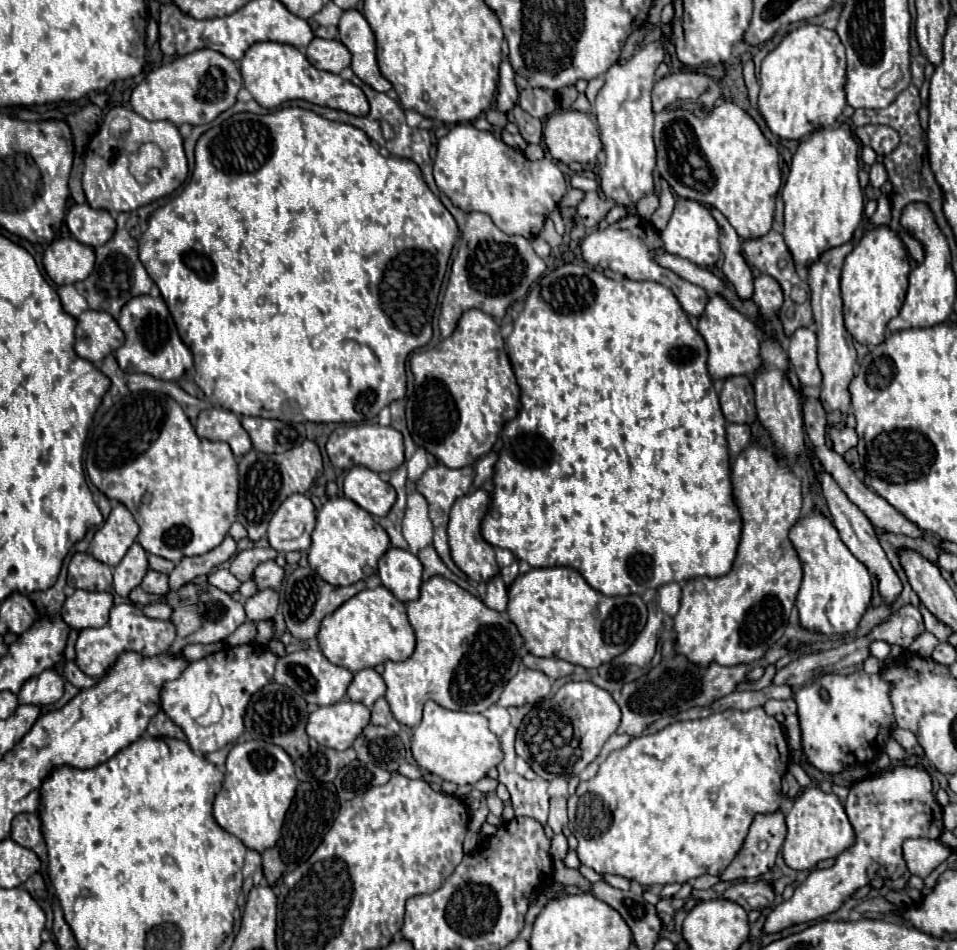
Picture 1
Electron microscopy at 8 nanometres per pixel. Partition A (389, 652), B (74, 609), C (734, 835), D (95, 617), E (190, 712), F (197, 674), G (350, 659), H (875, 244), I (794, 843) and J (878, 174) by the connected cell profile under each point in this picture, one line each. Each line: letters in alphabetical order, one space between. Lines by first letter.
A G
B D
C
E F
H
I
J

